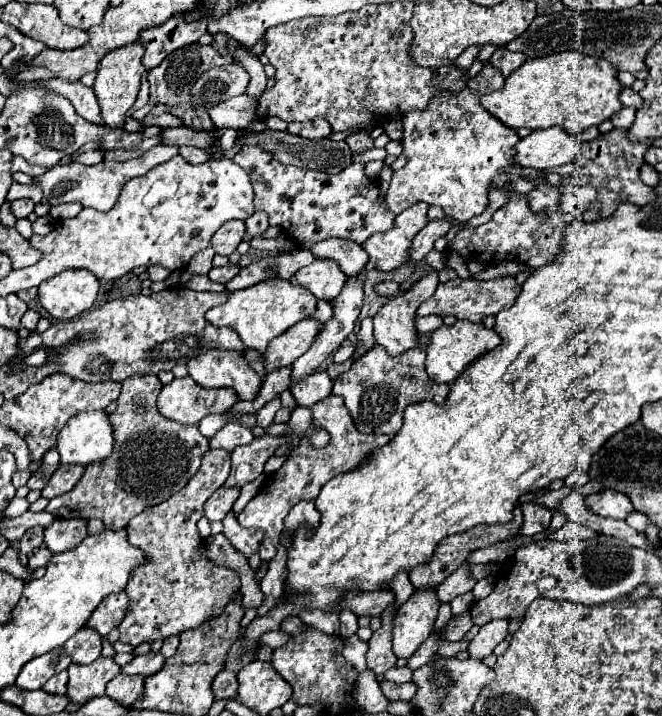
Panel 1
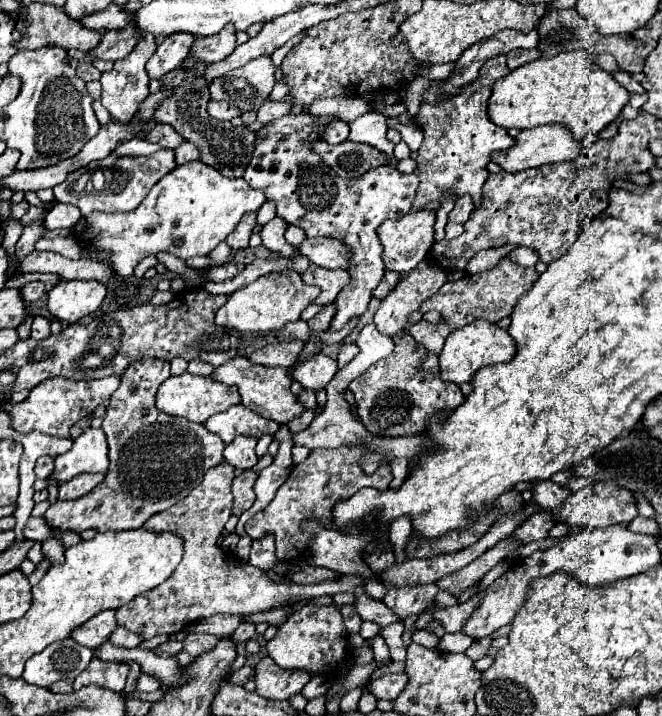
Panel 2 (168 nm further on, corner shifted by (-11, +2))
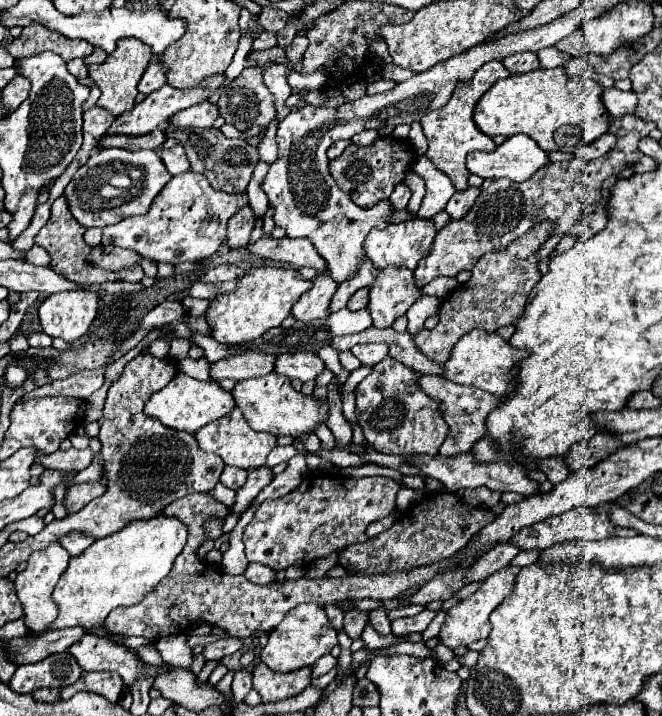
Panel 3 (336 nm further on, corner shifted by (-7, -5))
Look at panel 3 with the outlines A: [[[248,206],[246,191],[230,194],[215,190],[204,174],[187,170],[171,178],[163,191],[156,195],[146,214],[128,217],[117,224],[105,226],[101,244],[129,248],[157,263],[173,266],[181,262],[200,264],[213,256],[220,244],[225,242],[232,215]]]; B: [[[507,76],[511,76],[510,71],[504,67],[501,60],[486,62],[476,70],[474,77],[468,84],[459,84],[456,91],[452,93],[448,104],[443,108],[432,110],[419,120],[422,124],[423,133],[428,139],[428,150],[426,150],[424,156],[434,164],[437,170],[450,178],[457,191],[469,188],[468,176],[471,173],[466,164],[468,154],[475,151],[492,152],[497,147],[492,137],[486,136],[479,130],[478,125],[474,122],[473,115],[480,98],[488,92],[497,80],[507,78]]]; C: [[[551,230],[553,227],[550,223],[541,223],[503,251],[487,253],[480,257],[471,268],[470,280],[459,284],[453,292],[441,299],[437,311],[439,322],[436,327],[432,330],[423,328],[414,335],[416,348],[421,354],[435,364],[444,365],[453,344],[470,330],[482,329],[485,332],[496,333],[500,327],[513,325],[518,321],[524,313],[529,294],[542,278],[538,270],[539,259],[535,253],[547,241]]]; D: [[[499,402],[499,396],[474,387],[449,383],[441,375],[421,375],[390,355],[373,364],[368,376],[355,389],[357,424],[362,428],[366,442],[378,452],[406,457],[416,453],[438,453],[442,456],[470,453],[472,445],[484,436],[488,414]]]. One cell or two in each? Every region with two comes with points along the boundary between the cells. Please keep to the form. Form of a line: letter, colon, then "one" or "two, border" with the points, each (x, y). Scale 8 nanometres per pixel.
A: one
B: one
C: one
D: two, border (421, 375), (418, 380), (419, 387), (439, 402), (439, 410), (448, 426), (438, 452)

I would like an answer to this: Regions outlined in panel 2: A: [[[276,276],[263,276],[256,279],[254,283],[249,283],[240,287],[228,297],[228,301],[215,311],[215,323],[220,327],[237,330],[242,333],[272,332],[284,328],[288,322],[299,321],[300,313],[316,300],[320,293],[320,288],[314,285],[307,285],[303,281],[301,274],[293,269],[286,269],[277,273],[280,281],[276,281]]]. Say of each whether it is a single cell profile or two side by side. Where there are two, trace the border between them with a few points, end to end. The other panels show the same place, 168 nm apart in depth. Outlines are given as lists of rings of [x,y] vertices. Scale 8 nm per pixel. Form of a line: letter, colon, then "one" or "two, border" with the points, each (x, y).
A: one

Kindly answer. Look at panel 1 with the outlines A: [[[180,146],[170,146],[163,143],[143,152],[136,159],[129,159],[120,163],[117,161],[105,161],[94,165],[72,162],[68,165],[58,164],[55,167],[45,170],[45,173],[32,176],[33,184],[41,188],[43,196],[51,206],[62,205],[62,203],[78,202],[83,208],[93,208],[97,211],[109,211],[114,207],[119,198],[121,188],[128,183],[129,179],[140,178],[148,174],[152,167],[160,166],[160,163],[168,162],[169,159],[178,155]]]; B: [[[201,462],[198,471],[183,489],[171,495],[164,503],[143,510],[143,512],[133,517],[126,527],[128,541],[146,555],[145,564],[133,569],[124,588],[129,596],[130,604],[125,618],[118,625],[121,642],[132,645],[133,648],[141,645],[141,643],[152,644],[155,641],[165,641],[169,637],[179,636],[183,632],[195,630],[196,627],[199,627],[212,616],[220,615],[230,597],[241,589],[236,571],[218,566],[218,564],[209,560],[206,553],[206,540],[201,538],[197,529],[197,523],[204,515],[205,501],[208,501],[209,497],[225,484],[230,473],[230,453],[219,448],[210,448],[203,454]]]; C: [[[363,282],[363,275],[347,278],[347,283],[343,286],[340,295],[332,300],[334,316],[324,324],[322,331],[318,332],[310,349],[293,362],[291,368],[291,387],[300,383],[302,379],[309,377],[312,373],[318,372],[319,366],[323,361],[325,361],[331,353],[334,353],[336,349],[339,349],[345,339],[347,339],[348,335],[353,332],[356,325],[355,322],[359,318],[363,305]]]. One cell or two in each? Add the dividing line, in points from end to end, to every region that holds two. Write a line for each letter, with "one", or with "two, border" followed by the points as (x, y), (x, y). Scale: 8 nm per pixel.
A: one
B: one
C: one

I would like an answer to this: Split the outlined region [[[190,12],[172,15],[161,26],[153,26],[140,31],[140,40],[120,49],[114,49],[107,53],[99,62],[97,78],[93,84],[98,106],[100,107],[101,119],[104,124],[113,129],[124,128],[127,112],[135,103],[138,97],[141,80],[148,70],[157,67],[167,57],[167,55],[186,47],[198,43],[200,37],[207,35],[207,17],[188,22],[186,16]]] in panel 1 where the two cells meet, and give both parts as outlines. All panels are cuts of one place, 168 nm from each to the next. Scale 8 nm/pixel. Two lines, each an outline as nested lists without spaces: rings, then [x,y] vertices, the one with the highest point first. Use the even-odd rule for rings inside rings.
[[[190,12],[172,15],[161,26],[153,26],[140,31],[138,42],[144,48],[142,62],[147,70],[153,69],[162,63],[167,55],[198,43],[200,37],[207,35],[207,17],[188,22],[186,16]]]
[[[136,42],[110,51],[99,62],[92,89],[100,107],[101,119],[110,128],[124,128],[127,112],[138,97],[141,80],[148,72],[142,62],[143,54],[143,46]]]

